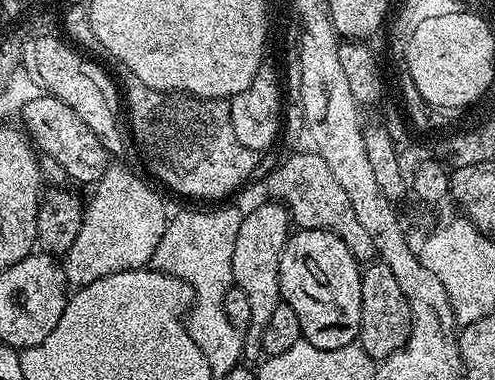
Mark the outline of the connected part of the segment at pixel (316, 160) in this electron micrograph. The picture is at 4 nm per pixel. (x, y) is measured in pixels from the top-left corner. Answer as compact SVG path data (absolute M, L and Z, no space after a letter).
M305 150L290 155L269 174L268 190L299 229L329 229L353 252L359 251L364 243L362 226L354 214L354 206L350 206L350 198L346 198L346 190L338 186L334 174L330 174L330 166L316 152Z

